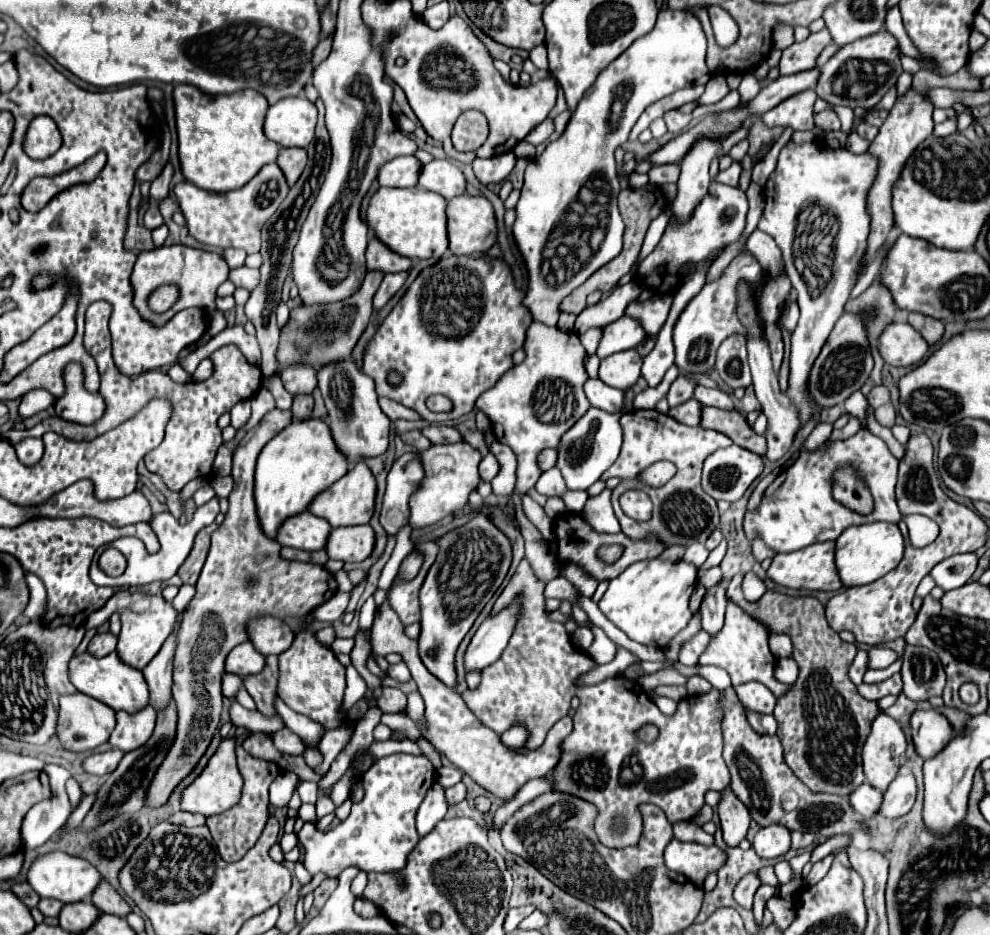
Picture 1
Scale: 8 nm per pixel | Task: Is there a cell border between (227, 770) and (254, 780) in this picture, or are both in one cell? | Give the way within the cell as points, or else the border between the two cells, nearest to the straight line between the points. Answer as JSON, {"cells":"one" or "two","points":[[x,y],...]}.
{"cells":"two","points":[[206,818],[220,815],[239,802],[244,781],[237,767],[235,755],[237,746]]}

